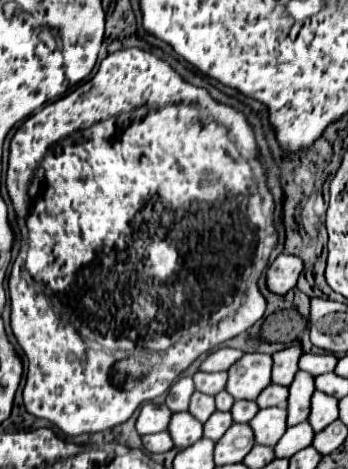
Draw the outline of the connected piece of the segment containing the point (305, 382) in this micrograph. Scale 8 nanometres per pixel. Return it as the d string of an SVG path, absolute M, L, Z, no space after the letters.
M300 371L290 385L290 397L288 397L288 425L298 425L308 419L310 415L310 397L314 393L314 375Z

